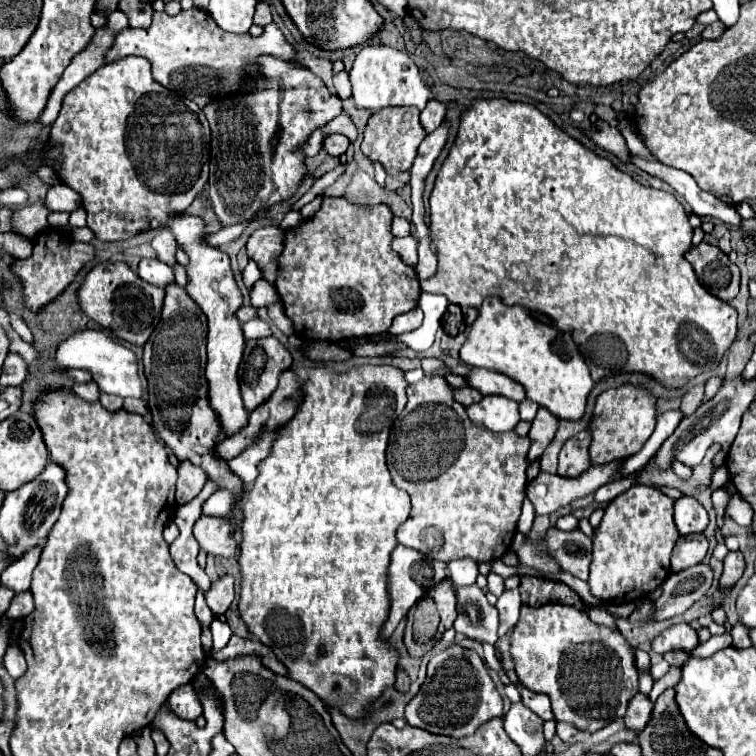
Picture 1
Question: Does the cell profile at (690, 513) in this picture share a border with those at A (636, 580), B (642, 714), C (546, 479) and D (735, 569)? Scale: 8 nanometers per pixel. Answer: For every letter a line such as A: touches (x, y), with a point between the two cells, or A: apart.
A: touches (674, 520)
B: apart
C: apart
D: apart

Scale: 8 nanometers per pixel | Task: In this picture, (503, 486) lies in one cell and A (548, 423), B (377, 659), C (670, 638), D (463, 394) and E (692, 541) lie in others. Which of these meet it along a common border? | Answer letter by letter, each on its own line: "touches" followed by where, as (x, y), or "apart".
A: touches (528, 450)
B: touches (388, 468)
C: apart
D: touches (456, 400)
E: apart

